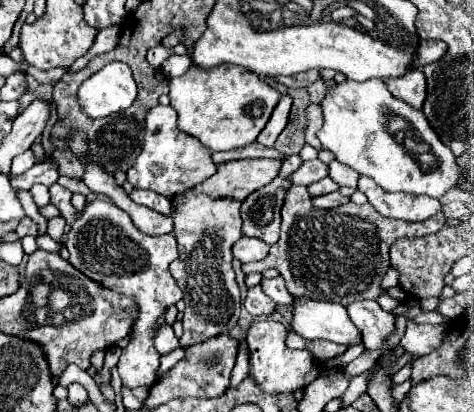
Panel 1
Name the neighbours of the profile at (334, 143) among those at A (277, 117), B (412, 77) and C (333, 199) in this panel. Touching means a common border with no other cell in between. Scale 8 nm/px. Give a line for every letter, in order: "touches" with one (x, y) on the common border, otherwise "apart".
A: apart
B: touches (399, 97)
C: apart

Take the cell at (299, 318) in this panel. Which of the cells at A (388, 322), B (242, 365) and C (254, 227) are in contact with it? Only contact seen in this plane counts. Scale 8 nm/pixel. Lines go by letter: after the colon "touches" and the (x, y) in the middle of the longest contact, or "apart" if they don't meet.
A: touches (355, 324)
B: apart
C: apart

